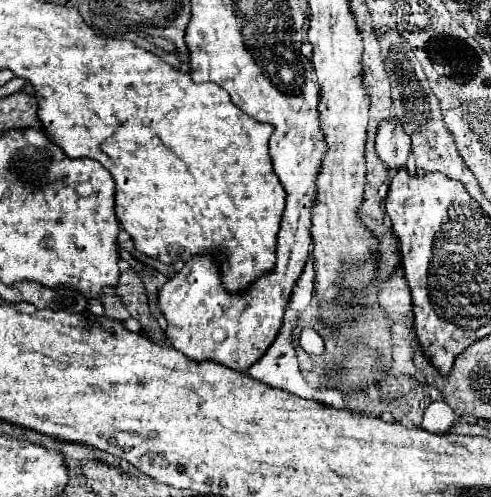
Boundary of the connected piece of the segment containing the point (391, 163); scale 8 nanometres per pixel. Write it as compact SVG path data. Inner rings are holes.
M384 120L376 136L376 154L388 170L406 168L410 154L410 136L396 120Z

